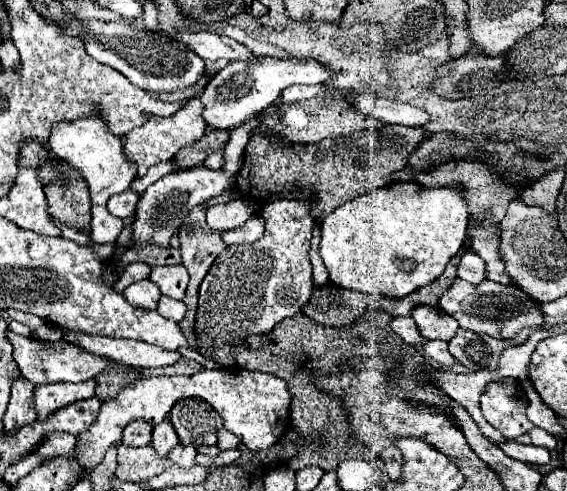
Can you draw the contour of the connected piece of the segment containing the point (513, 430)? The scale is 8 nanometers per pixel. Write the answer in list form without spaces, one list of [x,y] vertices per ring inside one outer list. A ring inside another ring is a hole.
[[[496,380],[488,384],[482,394],[482,414],[484,418],[500,430],[508,440],[518,438],[520,434],[528,434],[534,424],[526,416],[524,408],[524,388],[520,380]]]

